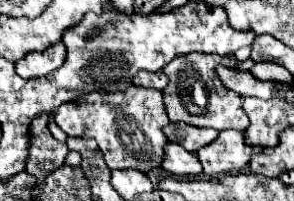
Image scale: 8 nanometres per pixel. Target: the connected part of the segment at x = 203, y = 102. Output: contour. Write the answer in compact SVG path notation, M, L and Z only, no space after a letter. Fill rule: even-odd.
M187 53L187 55L179 55L175 57L175 61L171 61L171 65L167 65L167 69L161 69L167 77L167 89L163 89L163 99L165 99L165 107L167 107L167 115L173 123L189 123L195 127L213 127L217 131L223 129L239 129L245 131L249 125L249 117L243 111L243 99L239 97L239 93L225 89L225 85L219 81L215 69L211 64L222 64L223 62L232 62L232 68L243 69L235 59L234 54L221 57L214 54L205 54L205 69L197 67L197 53Z

